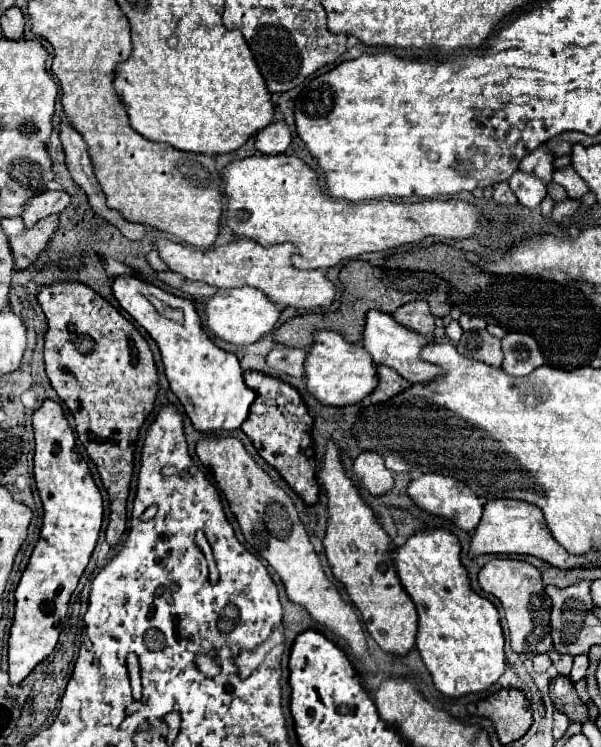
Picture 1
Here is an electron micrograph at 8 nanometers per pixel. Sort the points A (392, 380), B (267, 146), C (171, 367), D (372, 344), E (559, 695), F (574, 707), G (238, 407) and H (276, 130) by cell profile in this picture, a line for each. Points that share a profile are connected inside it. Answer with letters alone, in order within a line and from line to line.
A
B H
C G
D
E F

